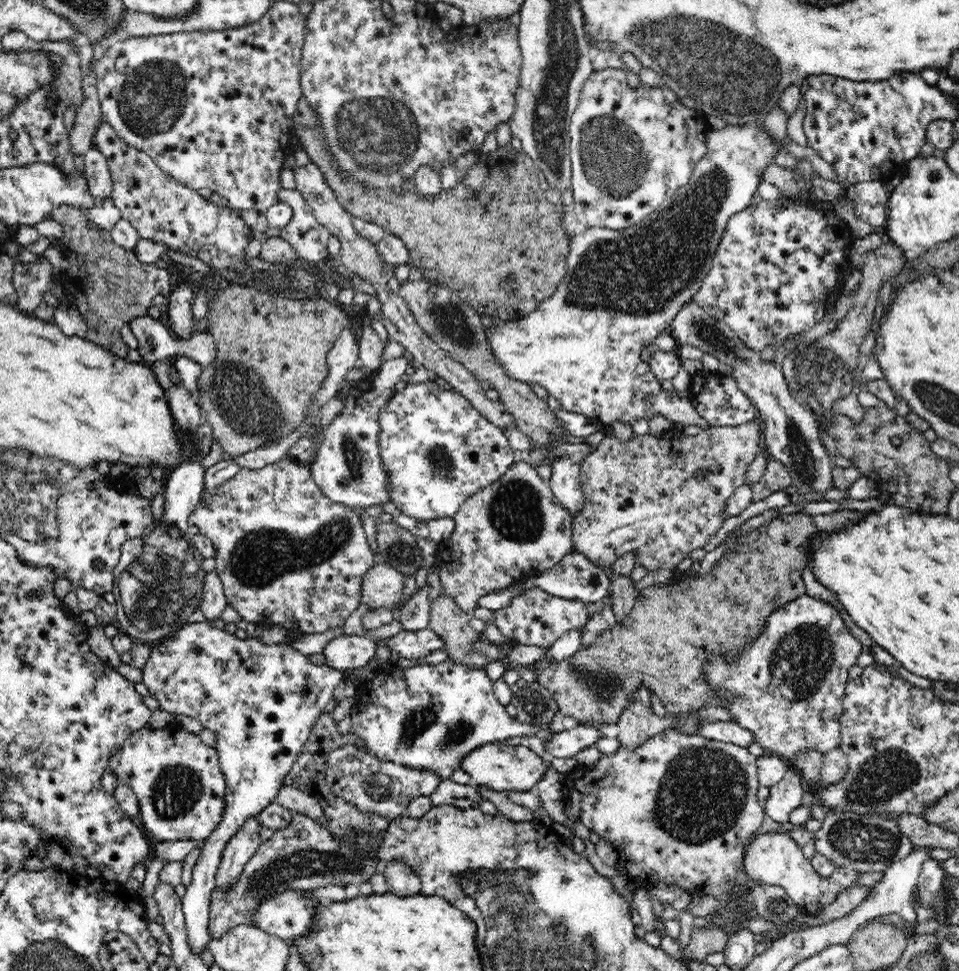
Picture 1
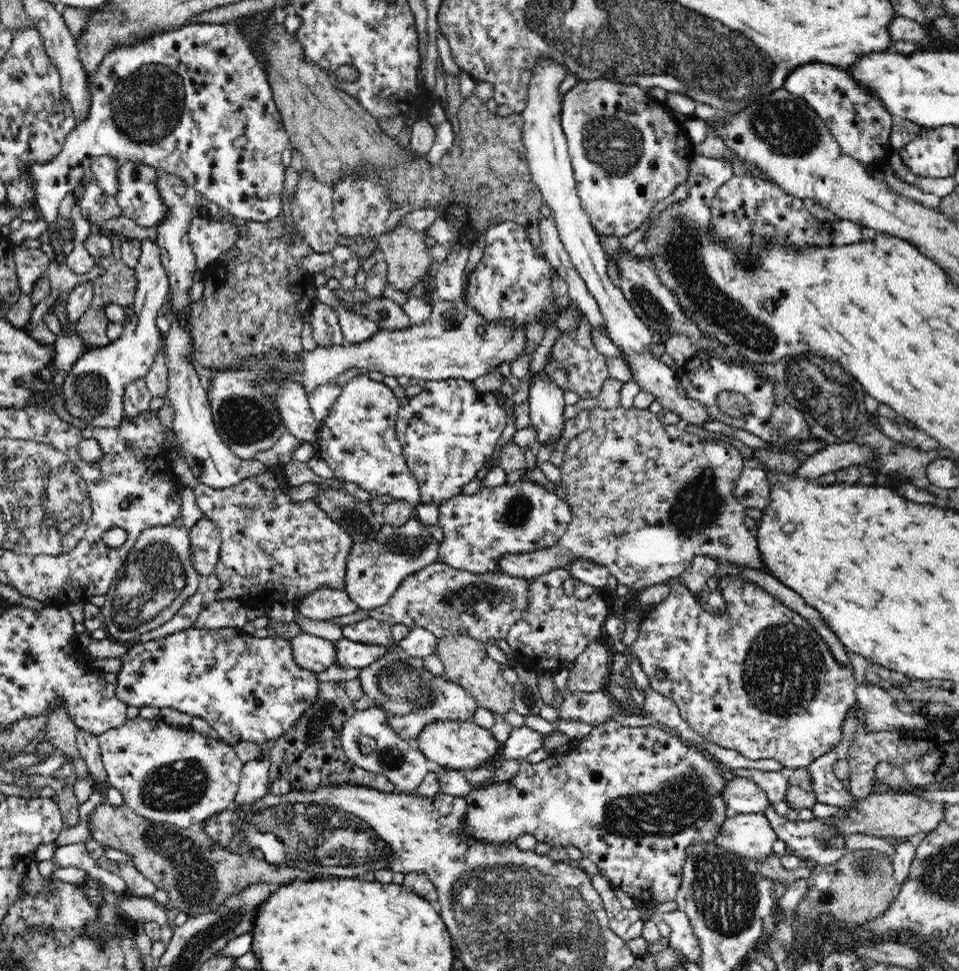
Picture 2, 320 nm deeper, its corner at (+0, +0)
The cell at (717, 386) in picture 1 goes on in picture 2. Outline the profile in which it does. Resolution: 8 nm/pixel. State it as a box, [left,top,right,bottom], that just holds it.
[680,350,782,443]

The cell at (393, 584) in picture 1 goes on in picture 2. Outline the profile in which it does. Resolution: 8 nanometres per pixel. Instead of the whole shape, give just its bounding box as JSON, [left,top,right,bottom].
[368,562,529,644]

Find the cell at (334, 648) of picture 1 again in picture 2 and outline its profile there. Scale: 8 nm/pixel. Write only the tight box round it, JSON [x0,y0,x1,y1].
[291,633,336,672]

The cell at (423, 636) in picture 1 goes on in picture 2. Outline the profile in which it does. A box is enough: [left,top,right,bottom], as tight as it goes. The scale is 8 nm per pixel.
[334,640,398,669]

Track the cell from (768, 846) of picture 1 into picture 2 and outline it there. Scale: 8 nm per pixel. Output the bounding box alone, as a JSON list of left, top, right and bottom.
[718,813,777,861]

